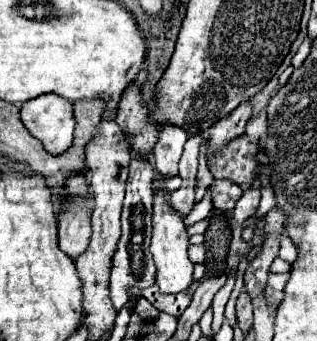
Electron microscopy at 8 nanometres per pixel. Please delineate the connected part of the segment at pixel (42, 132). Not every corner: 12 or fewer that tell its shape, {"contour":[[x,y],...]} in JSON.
{"contour":[[29,99],[21,121],[47,151],[71,147],[75,119],[69,99]]}

